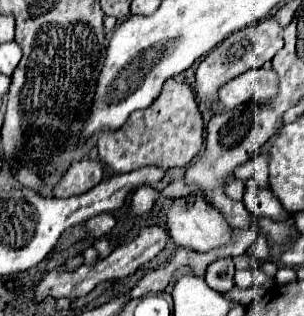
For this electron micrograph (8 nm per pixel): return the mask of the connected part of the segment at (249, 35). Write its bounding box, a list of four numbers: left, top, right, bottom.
[196,17,282,105]

